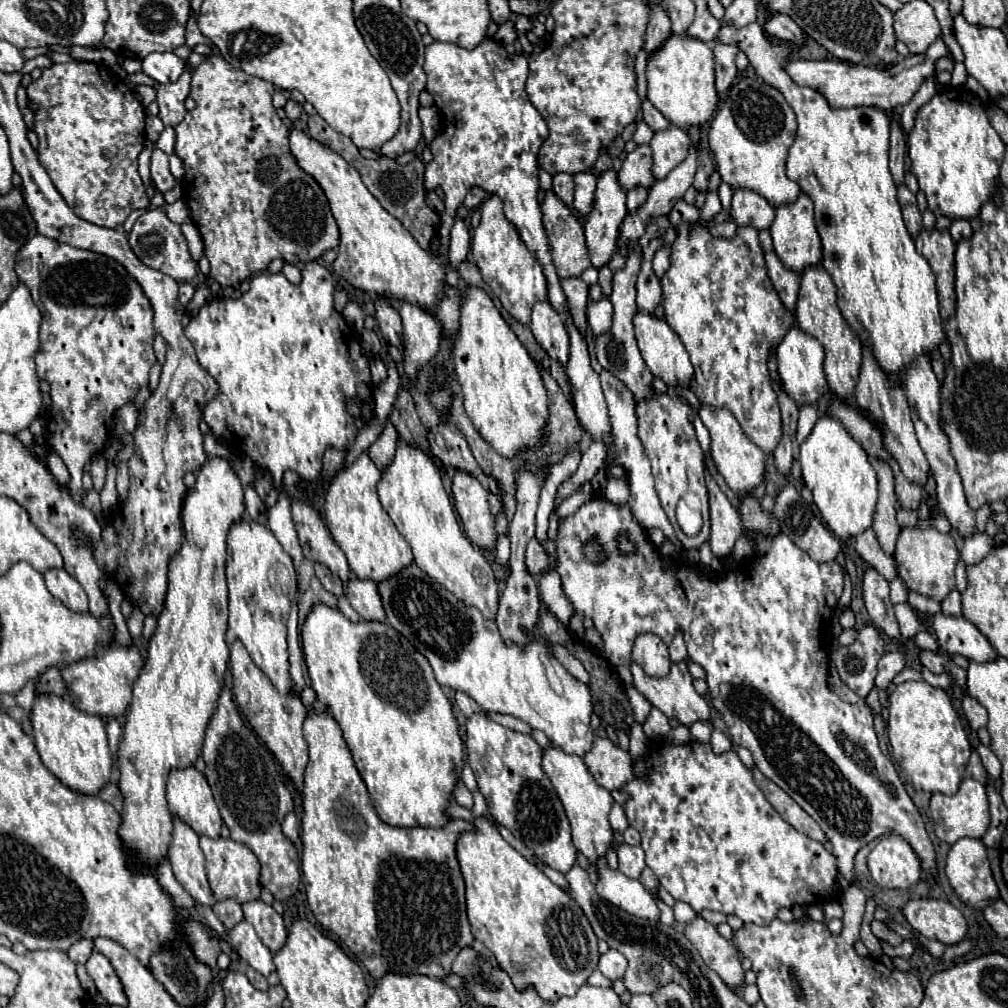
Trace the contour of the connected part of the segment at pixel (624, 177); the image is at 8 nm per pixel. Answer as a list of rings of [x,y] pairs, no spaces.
[[[638,146],[634,152],[630,152],[618,170],[620,186],[624,186],[624,192],[642,186],[650,188],[656,182],[656,176],[652,174],[652,150],[650,146]]]

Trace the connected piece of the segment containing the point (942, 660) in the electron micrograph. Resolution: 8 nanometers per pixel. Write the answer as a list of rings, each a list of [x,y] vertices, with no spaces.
[[[922,650],[920,652],[920,662],[932,672],[932,674],[942,674],[942,672],[946,672],[944,668],[946,668],[946,660],[948,660],[948,656],[936,656],[934,652],[930,652],[930,650]]]

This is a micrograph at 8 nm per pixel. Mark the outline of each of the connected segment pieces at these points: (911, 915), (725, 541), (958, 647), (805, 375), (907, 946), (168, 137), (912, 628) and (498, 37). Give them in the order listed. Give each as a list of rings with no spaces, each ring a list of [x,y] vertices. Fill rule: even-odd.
[[[910,900],[904,906],[904,916],[910,922],[910,926],[924,938],[938,940],[946,946],[958,944],[968,932],[966,918],[948,900]]]
[[[706,474],[708,494],[710,494],[710,520],[712,520],[712,534],[710,534],[710,548],[716,558],[730,556],[734,542],[744,534],[744,526],[740,522],[738,510],[730,504],[724,496],[716,480]]]
[[[938,612],[932,616],[932,630],[936,632],[940,648],[952,656],[960,654],[974,662],[992,662],[992,658],[998,658],[988,638],[964,618],[952,618]]]
[[[798,326],[790,328],[784,340],[778,344],[776,360],[778,360],[778,376],[782,382],[782,388],[798,406],[816,404],[816,400],[822,398],[822,394],[826,392],[826,376],[822,370],[824,348],[816,338],[804,334]]]
[[[880,941],[883,952],[890,956],[890,958],[901,957],[908,959],[912,956],[912,952],[914,952],[914,946],[910,944],[910,942],[902,942],[900,946],[893,947],[887,942]]]
[[[168,126],[168,128],[164,128],[164,132],[160,134],[160,138],[158,138],[156,146],[158,146],[160,150],[164,150],[166,154],[172,154],[172,152],[174,152],[174,140],[176,140],[174,128],[172,128],[172,126]]]
[[[896,604],[894,610],[896,610],[896,618],[898,618],[900,632],[904,638],[912,638],[916,632],[928,630],[928,626],[922,620],[918,620],[916,612],[908,604]]]
[[[512,20],[502,24],[494,35],[494,40],[504,45],[513,44],[517,38],[518,34]]]

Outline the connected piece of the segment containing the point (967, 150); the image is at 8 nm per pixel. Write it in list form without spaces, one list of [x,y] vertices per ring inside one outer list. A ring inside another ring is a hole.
[[[950,86],[936,92],[932,100],[918,110],[916,124],[908,134],[908,154],[912,160],[912,172],[918,178],[920,190],[926,194],[928,208],[936,216],[946,216],[950,220],[960,220],[960,218],[970,220],[980,214],[982,206],[994,194],[994,188],[998,182],[998,168],[1004,160],[1004,150],[1006,150],[1006,144],[1000,140],[1000,136],[988,122],[982,102],[966,86],[962,88]]]

